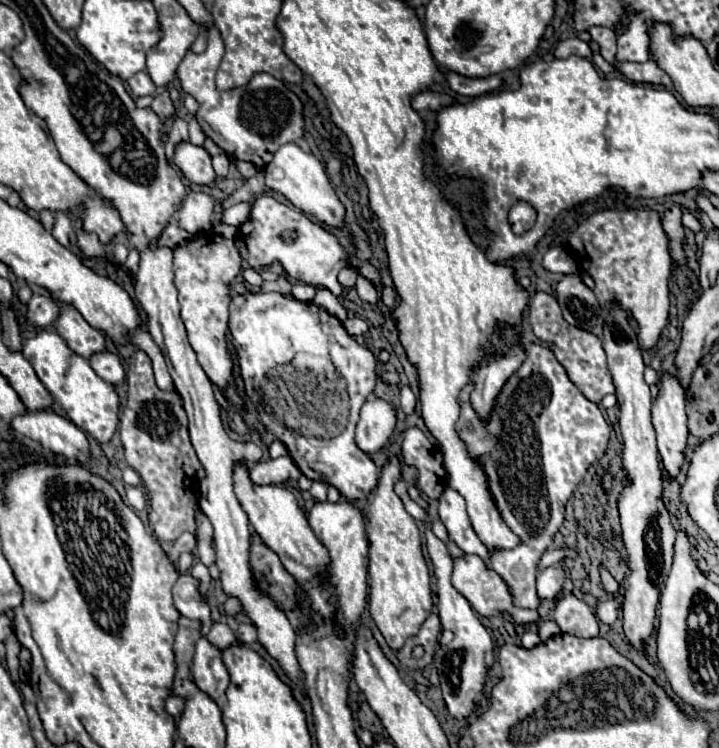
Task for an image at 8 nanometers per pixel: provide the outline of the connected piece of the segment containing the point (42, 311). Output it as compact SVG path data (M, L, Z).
M33 294L27 304L27 322L37 328L47 328L57 318L57 306L49 302L47 294Z

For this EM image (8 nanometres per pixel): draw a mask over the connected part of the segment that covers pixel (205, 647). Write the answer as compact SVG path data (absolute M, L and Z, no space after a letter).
M207 638L197 640L197 650L191 666L193 682L211 700L219 702L229 686L229 674L221 662L221 650L207 642Z

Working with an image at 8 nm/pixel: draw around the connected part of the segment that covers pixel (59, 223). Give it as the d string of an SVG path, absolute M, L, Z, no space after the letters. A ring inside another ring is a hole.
M57 216L55 226L53 226L53 236L65 248L71 248L71 244L69 244L69 232L71 232L71 220L67 216Z

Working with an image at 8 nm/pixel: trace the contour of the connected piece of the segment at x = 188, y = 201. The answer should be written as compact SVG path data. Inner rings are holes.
M187 194L177 212L179 226L189 234L205 234L211 230L215 198L211 194Z

